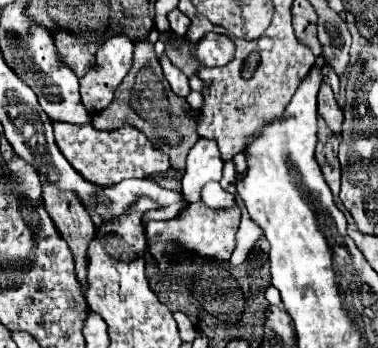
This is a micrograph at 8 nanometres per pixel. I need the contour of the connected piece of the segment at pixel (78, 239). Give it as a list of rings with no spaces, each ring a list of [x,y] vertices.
[[[43,182],[43,202],[63,240],[75,258],[75,272],[83,292],[87,292],[87,246],[95,236],[95,224],[73,192],[63,192]]]

